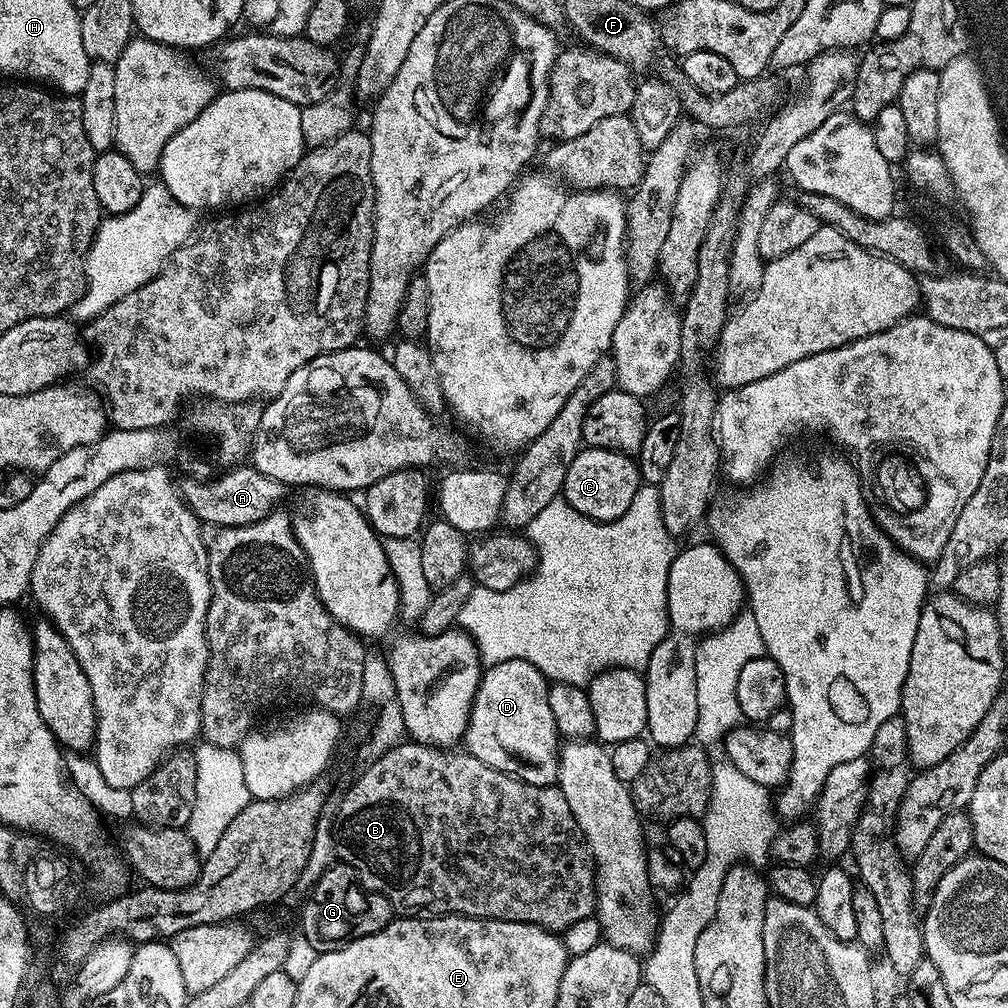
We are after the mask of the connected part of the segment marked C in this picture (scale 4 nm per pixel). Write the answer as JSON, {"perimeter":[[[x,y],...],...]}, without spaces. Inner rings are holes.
{"perimeter":[[[584,446],[574,462],[570,462],[570,470],[566,470],[562,498],[574,506],[578,514],[600,524],[609,524],[630,510],[630,502],[634,502],[634,494],[638,494],[641,483],[639,463],[629,453]]]}

